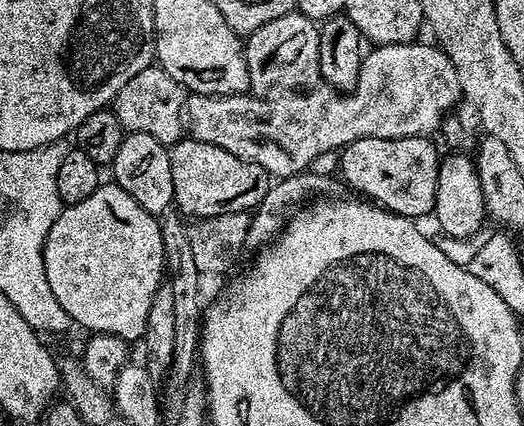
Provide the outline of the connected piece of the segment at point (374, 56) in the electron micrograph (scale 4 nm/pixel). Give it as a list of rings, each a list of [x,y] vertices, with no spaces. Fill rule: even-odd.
[[[402,42],[396,46],[375,46],[374,49],[364,57],[361,64],[361,72],[359,79],[355,85],[353,92],[340,92],[334,90],[331,86],[320,84],[314,88],[308,89],[306,92],[279,92],[274,96],[259,96],[263,98],[251,98],[250,93],[245,94],[191,94],[187,100],[187,108],[185,111],[185,126],[189,131],[190,137],[195,138],[199,142],[208,142],[217,148],[225,148],[225,152],[233,152],[233,156],[237,156],[246,162],[253,164],[261,164],[261,168],[267,170],[268,175],[274,176],[276,179],[288,178],[290,174],[302,174],[308,169],[310,162],[318,160],[322,154],[327,154],[330,150],[338,151],[340,148],[348,146],[351,142],[356,142],[362,138],[421,138],[431,136],[442,127],[443,119],[456,109],[455,106],[461,102],[461,91],[459,89],[459,77],[455,71],[455,66],[451,63],[449,55],[444,54],[438,45],[435,46],[419,46],[415,42]]]

